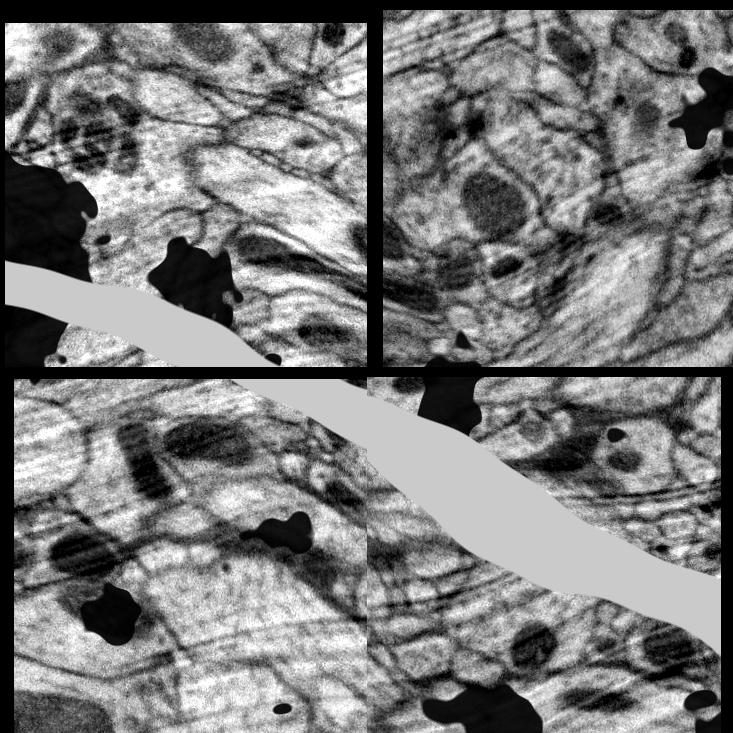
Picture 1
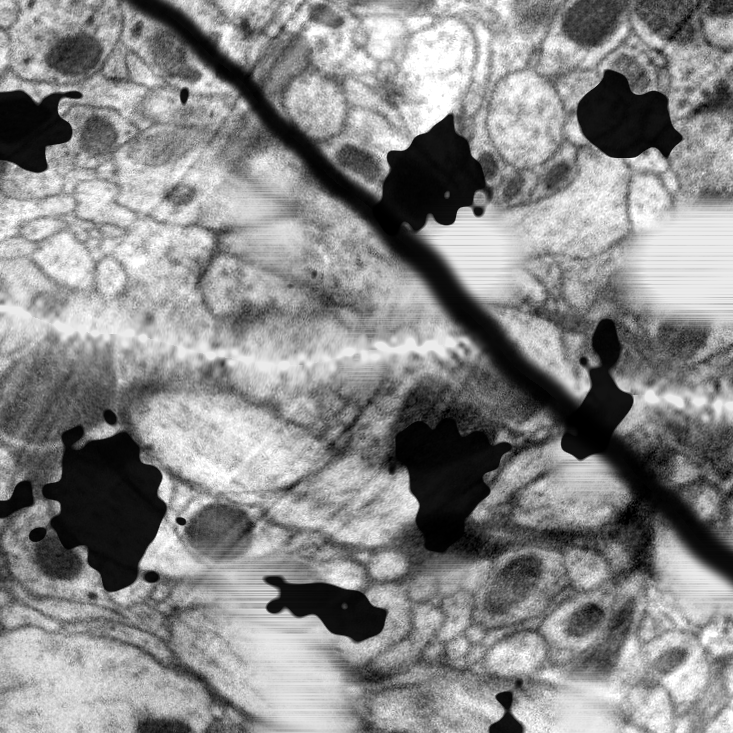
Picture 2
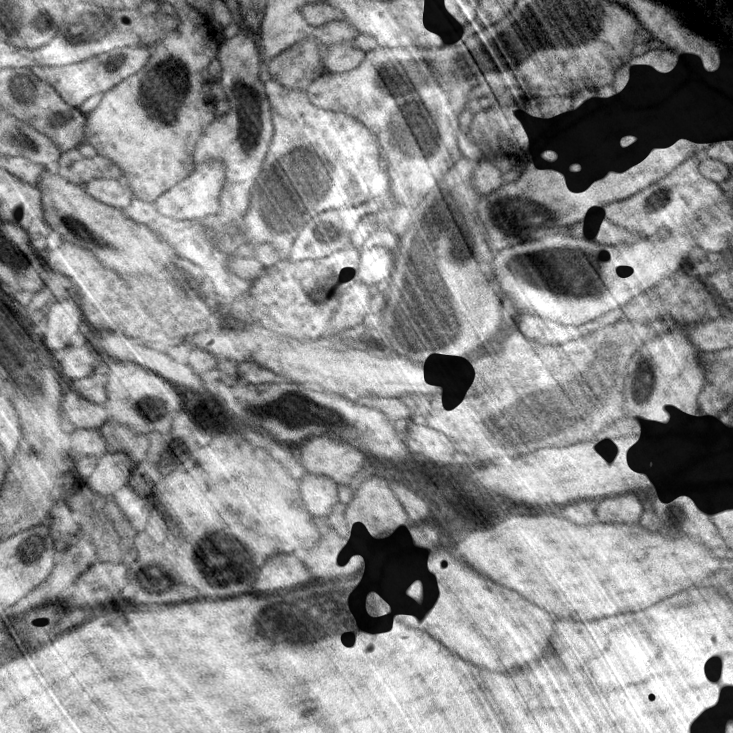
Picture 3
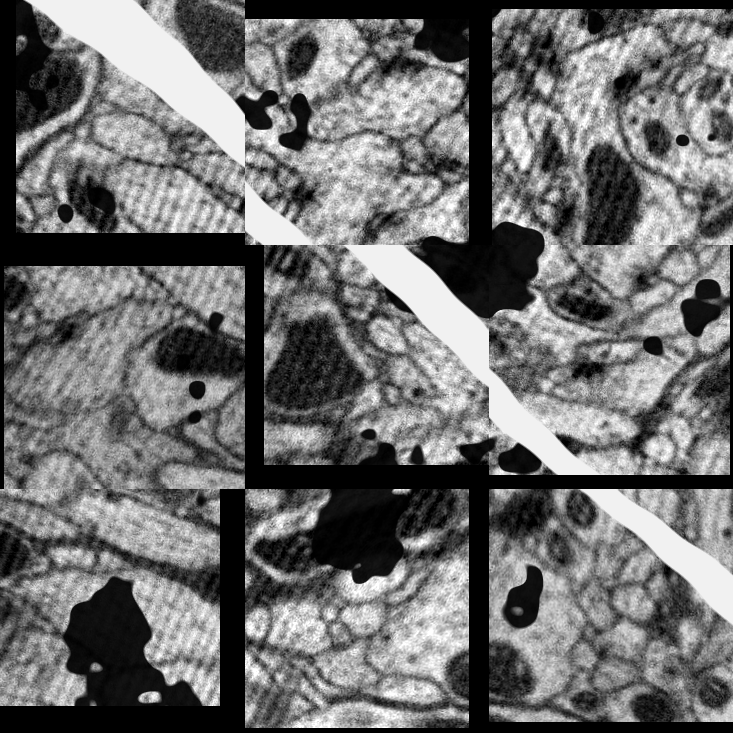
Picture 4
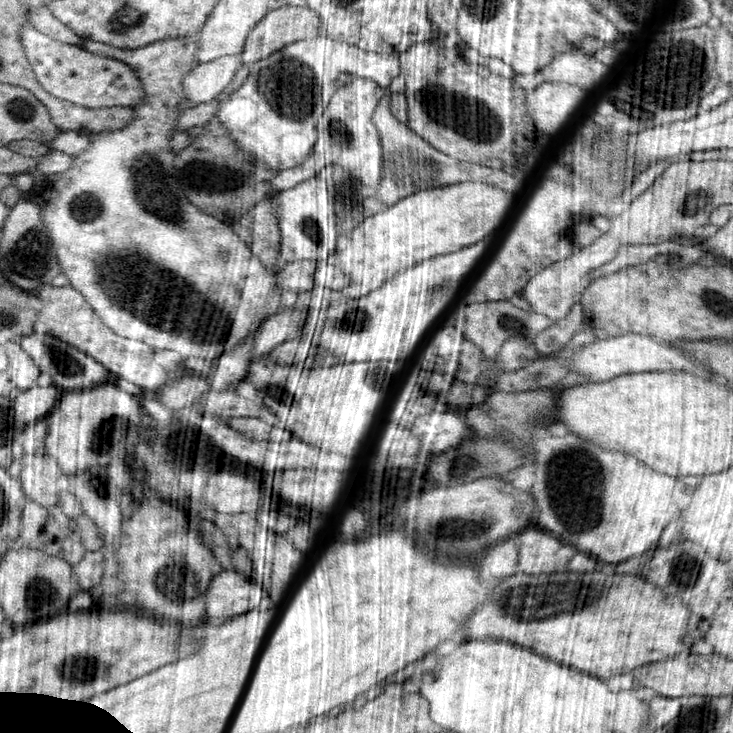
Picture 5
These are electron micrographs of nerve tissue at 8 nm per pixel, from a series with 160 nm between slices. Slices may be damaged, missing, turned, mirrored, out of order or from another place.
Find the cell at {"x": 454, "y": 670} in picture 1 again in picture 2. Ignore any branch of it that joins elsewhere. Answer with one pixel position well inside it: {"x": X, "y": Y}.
{"x": 520, "y": 655}

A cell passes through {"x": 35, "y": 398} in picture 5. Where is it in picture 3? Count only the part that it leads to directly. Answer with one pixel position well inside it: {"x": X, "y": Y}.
{"x": 82, "y": 413}

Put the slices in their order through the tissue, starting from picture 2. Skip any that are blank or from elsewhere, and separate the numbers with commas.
2, 5, 1, 4, 3

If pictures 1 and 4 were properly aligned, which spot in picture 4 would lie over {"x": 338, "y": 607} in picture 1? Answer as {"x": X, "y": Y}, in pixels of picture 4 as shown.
{"x": 252, "y": 651}

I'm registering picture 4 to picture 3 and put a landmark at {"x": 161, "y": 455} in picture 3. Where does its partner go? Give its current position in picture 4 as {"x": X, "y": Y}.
{"x": 571, "y": 558}

